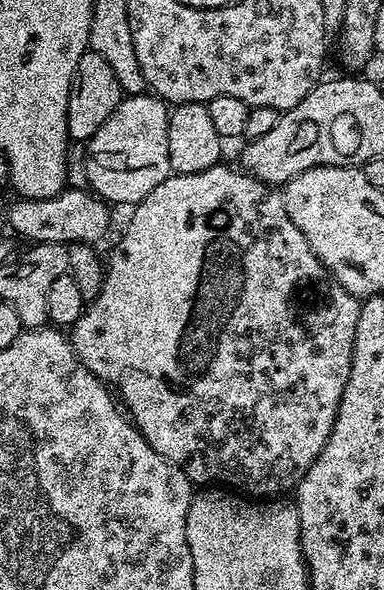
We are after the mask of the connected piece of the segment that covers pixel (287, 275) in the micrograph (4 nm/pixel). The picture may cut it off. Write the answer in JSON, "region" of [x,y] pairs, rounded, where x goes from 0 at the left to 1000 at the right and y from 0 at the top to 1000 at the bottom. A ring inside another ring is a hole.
{"region":[[[568,280],[529,293],[443,295],[440,302],[424,305],[414,314],[404,314],[404,320],[393,320],[393,327],[383,327],[383,334],[372,334],[372,341],[339,356],[346,359],[336,364],[336,380],[328,381],[326,393],[318,395],[315,407],[307,408],[305,420],[294,425],[294,434],[279,439],[266,490],[224,519],[221,529],[206,537],[206,544],[190,547],[185,580],[190,597],[206,605],[206,612],[216,612],[216,619],[237,634],[250,636],[255,642],[271,646],[299,663],[305,656],[307,664],[302,663],[302,668],[310,676],[310,668],[315,668],[318,678],[313,676],[313,681],[320,690],[320,681],[326,681],[328,692],[323,690],[323,695],[331,698],[333,708],[367,732],[367,739],[388,749],[393,761],[404,761],[404,768],[414,768],[438,785],[453,785],[466,795],[477,795],[477,802],[492,810],[495,819],[505,822],[583,822],[589,827],[615,829],[648,842],[732,842],[742,839],[737,837],[740,832],[760,834],[781,822],[784,810],[794,807],[799,795],[810,795],[810,788],[831,775],[841,754],[852,754],[852,741],[872,720],[872,707],[883,700],[883,680],[893,673],[893,659],[904,659],[904,639],[914,632],[919,586],[924,585],[924,551],[935,551],[940,514],[927,500],[904,497],[904,490],[883,485],[867,475],[865,466],[857,464],[857,458],[836,447],[831,436],[820,436],[810,415],[799,415],[799,402],[789,402],[789,395],[779,395],[768,375],[758,375],[758,368],[747,361],[740,329],[719,315],[674,307],[635,286],[620,286],[615,281],[609,281],[612,285],[586,281]]]}

